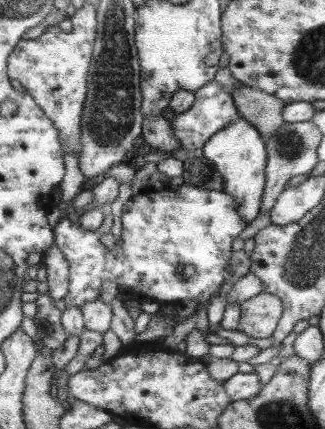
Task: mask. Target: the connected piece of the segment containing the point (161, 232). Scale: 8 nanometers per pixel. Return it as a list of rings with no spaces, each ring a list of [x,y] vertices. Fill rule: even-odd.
[[[182,181],[166,186],[160,191],[144,190],[131,196],[123,205],[121,244],[109,250],[99,241],[97,231],[87,231],[73,216],[62,217],[54,227],[56,244],[70,261],[70,289],[64,302],[67,307],[83,307],[102,296],[105,279],[127,287],[125,296],[143,293],[147,300],[157,300],[164,305],[176,305],[183,299],[196,299],[198,304],[209,304],[209,299],[219,292],[233,255],[235,237],[247,229],[248,221],[240,213],[239,202],[227,192],[201,189]]]

